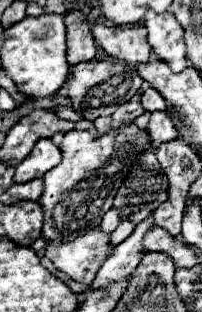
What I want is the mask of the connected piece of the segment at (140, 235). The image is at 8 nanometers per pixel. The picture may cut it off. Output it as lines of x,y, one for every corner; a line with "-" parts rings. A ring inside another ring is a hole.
150,213
142,223
136,225
134,233
132,233
126,241
122,241
122,243
116,247
114,255
108,257
108,261
104,261
104,265
102,265
100,271
96,273
96,279
94,279
92,285
90,285
90,291
92,291
92,293
102,291
102,289
104,289
108,283
112,283
112,281
122,281
122,279
126,279
126,277
138,267
138,263
140,263
142,257
144,257
142,239
144,239
144,235
146,235
154,225
156,225
156,221
154,221
154,215
152,215
152,213

